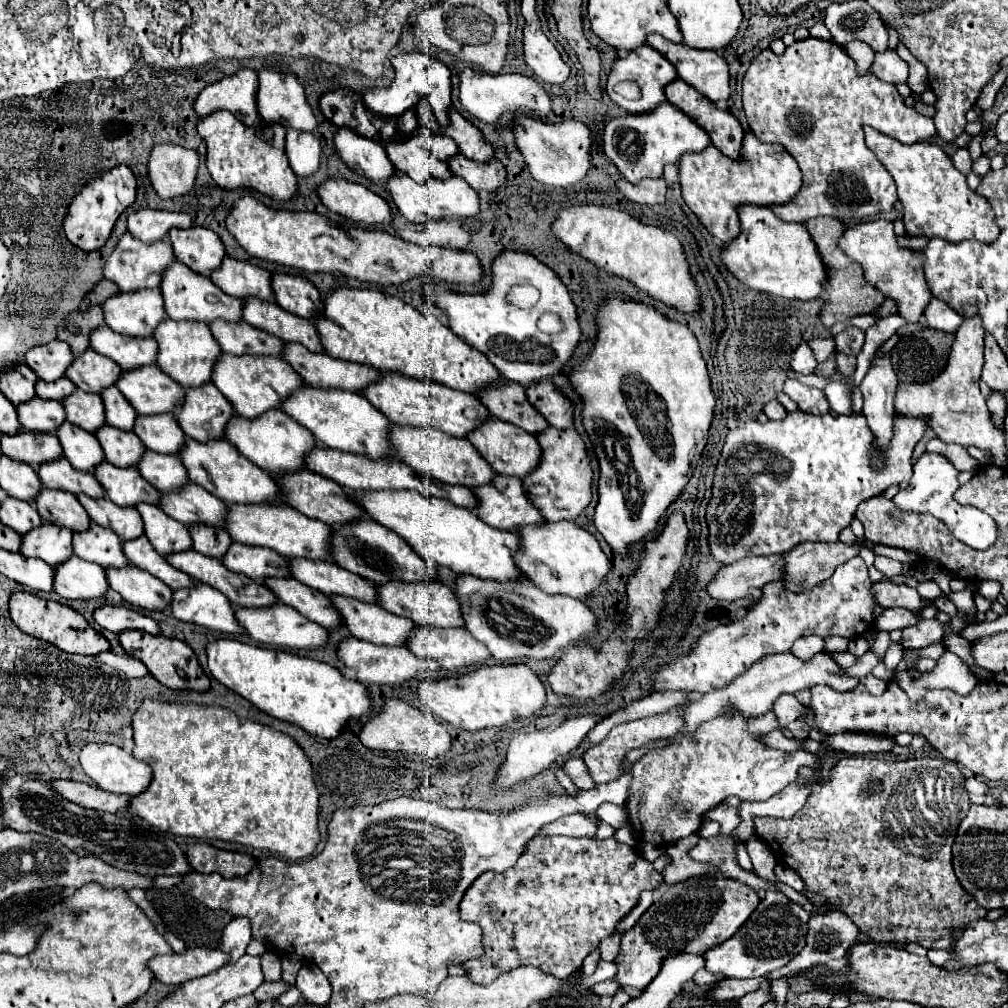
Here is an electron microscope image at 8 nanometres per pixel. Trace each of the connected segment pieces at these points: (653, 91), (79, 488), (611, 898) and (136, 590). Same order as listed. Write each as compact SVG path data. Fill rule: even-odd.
M643 44L643 46L635 48L635 50L631 50L627 58L617 58L617 60L613 62L611 72L609 72L609 76L607 76L607 94L609 94L609 98L611 98L617 106L625 108L629 114L641 114L641 112L649 112L649 110L653 110L655 106L659 106L659 104L665 102L663 88L665 88L673 78L675 78L675 68L671 68L671 64L667 64L667 60L665 60L659 52L655 52L655 48L651 48L649 44ZM623 80L633 80L633 82L639 84L639 88L641 88L641 98L639 98L639 100L627 100L627 98L619 96L619 94L613 90L613 86L619 84L619 82L623 82Z
M57 458L47 464L41 464L39 468L39 480L45 488L51 490L65 490L73 494L87 494L91 498L103 498L105 492L101 490L103 486L95 480L91 472L81 472L75 470L67 458Z
M547 836L547 838L535 838L535 840L529 842L527 850L523 852L523 856L517 860L517 864L515 864L513 868L509 868L509 870L505 870L505 872L501 872L501 874L485 872L483 876L479 876L479 880L475 880L475 884L473 884L471 888L467 888L467 892L465 892L465 896L463 896L461 904L459 904L463 920L479 922L483 928L489 928L489 934L491 934L491 926L493 926L493 934L495 934L495 936L501 936L499 924L513 924L513 940L511 940L511 942L507 942L507 940L503 940L503 938L501 938L501 942L499 942L497 938L493 938L493 942L489 942L489 944L485 946L485 954L483 954L481 958L477 958L477 964L467 962L469 976L471 976L473 982L489 984L489 982L495 980L501 972L505 972L505 970L509 970L509 968L513 968L513 966L531 964L531 966L537 966L537 968L541 968L545 974L551 974L551 976L555 976L555 978L569 978L571 974L575 974L577 970L581 970L583 958L585 958L593 948L597 948L599 942L601 942L603 938L607 938L607 936L611 936L611 934L615 932L617 922L619 922L619 920L621 920L621 918L623 918L623 916L625 916L625 914L637 904L639 894L641 894L645 888L659 886L659 884L661 884L661 874L655 872L653 864L651 864L649 860L645 860L635 848L631 848L631 846L627 846L627 844L619 844L619 842L613 840L613 838L607 838L607 840L597 840L597 838L587 838L587 836L583 836L583 838L569 838L569 836ZM523 928L527 928L527 930L531 928L531 936L523 934L523 936L525 936L525 938L523 938L523 936L519 934L519 932L523 932Z
M105 568L109 588L119 592L121 598L133 606L147 610L167 610L167 600L171 600L171 588L159 578L135 568Z

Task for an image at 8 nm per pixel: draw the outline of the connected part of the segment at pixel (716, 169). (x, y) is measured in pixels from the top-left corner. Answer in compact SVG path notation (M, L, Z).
M745 132L739 160L723 156L711 144L701 152L683 154L679 160L679 184L683 200L691 212L709 230L709 234L725 244L739 232L737 206L787 204L801 186L801 170L795 158L781 144L765 144L753 132Z

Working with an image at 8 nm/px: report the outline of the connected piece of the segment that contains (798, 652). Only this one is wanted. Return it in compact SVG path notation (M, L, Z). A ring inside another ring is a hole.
M803 636L791 648L791 654L799 660L811 660L819 652L825 652L825 640L819 636Z

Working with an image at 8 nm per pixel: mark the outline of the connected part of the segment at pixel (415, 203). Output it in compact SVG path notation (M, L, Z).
M395 172L387 182L381 182L381 186L389 192L393 198L397 212L407 218L409 222L415 224L425 224L431 220L459 220L459 218L469 218L479 212L479 196L477 192L459 176L449 176L449 178L427 178L423 184L417 184L403 172Z

